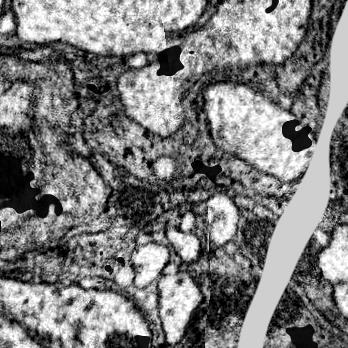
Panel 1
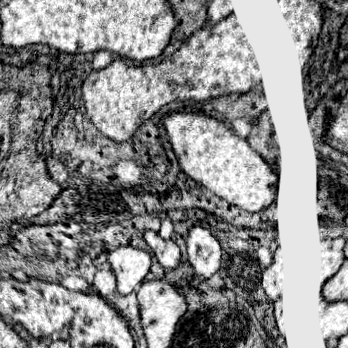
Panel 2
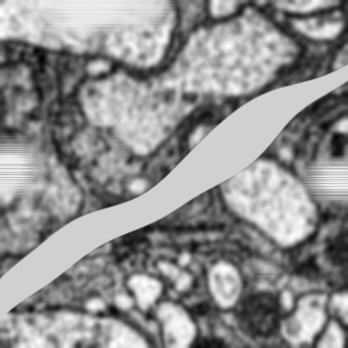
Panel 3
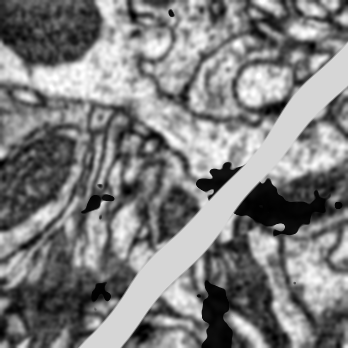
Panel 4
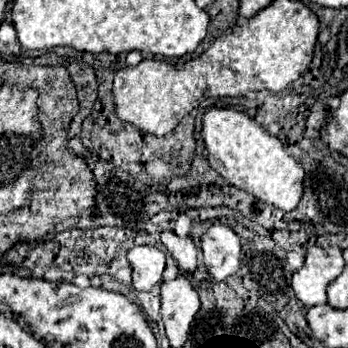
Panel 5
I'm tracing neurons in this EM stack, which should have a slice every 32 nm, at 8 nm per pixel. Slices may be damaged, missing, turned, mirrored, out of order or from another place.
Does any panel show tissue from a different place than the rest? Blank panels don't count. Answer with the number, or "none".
4

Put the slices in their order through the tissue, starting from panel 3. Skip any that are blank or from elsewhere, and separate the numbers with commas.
3, 2, 1, 5

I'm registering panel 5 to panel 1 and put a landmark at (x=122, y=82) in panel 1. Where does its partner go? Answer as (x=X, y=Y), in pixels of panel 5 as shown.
(x=119, y=80)

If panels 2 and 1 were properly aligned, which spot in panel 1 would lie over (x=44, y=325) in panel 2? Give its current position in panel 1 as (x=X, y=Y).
(x=53, y=327)

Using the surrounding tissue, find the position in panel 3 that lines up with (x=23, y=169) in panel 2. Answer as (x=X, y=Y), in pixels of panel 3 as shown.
(x=46, y=168)

